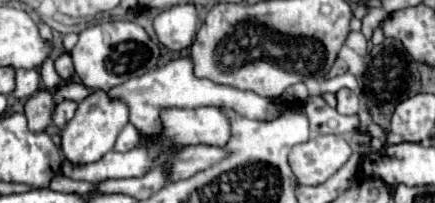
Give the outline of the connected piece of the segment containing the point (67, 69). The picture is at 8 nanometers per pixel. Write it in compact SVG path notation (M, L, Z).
M61 54L61 56L55 60L55 70L57 70L57 74L59 74L63 80L71 80L73 74L75 74L71 56L69 56L69 54Z

